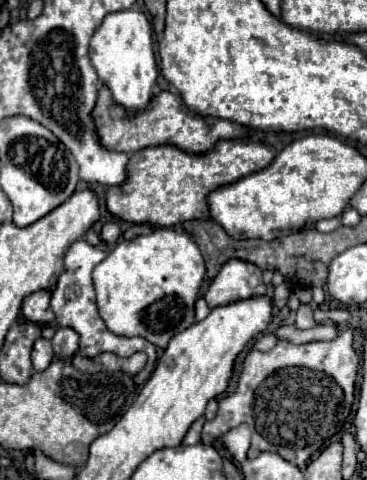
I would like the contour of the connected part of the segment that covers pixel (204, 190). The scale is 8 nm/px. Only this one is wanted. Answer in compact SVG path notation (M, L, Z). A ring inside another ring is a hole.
M221 140L205 154L187 154L171 144L149 146L131 154L127 166L129 178L125 184L107 190L107 208L127 222L149 222L157 226L205 220L209 218L207 196L213 190L267 168L273 158L275 152L269 146L249 140Z

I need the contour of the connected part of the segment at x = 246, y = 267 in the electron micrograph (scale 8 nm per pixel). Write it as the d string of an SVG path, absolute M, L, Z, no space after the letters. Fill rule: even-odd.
M235 258L225 262L205 294L207 306L209 308L227 306L237 300L247 300L265 294L265 284L261 276L263 272L251 262Z

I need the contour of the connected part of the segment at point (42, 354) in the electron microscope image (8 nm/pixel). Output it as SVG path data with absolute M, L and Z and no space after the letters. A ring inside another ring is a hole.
M37 338L31 350L31 362L35 370L45 370L53 360L53 348L51 348L51 340L47 338Z

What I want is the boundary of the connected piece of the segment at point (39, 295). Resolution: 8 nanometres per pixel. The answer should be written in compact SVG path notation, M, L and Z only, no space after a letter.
M37 290L37 292L29 294L21 306L23 316L35 324L41 324L41 326L53 324L55 312L49 306L49 298L51 298L51 294L47 290Z

